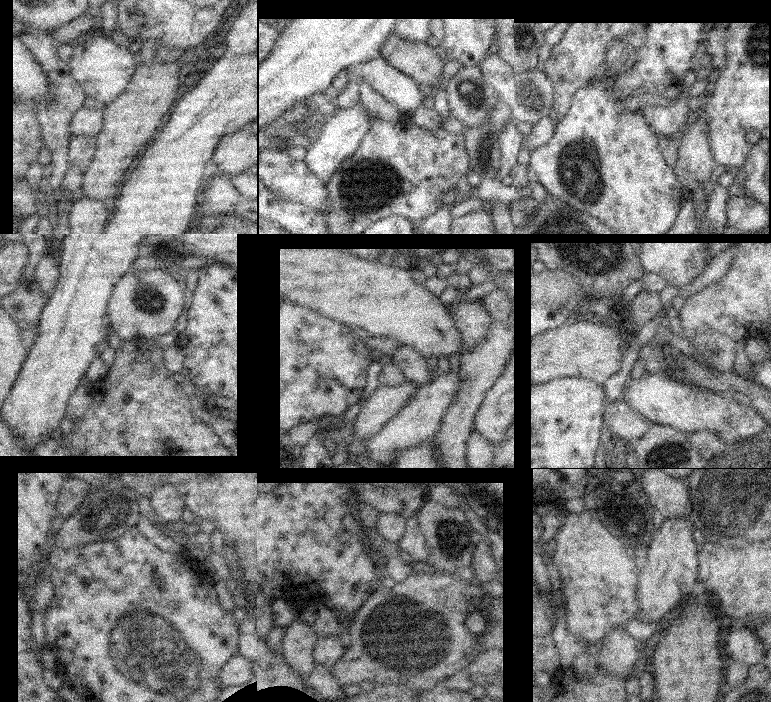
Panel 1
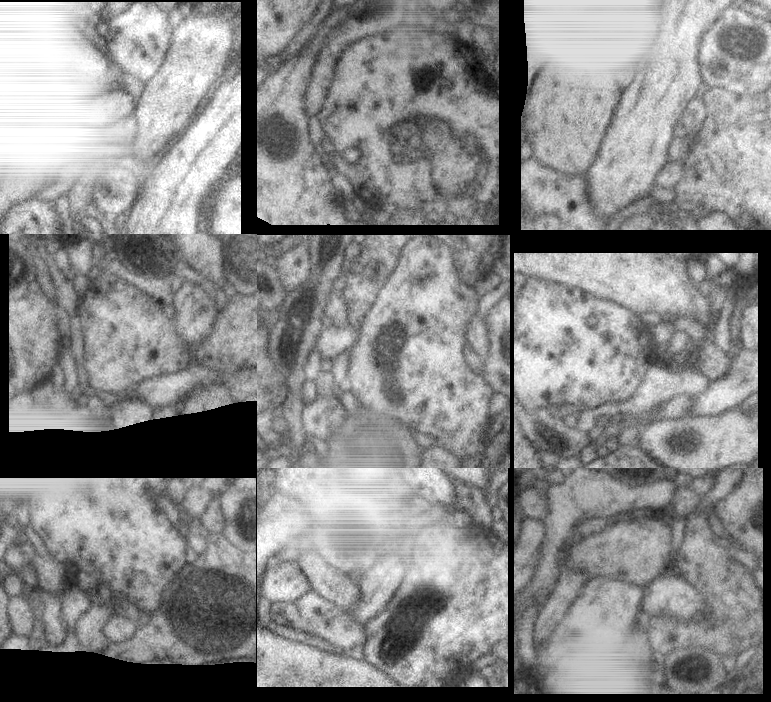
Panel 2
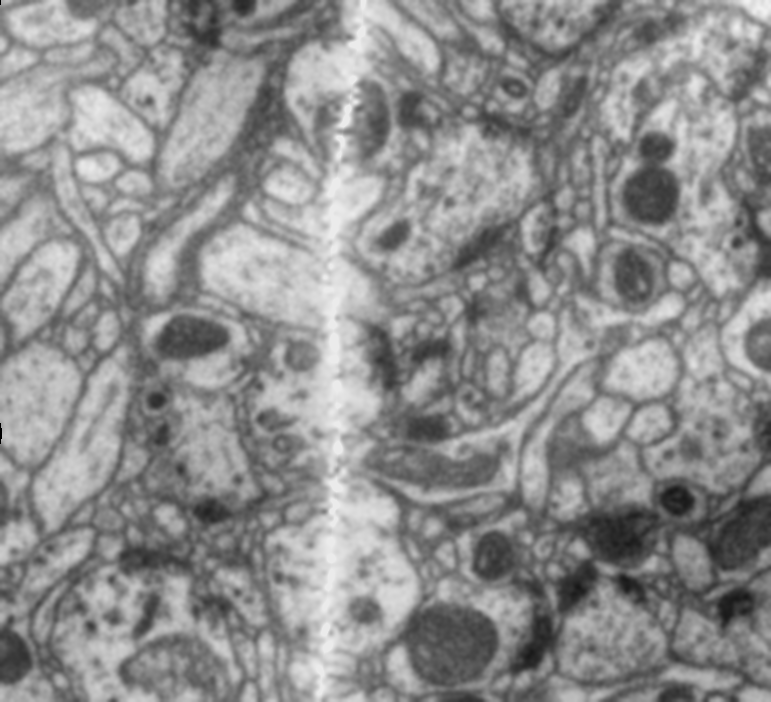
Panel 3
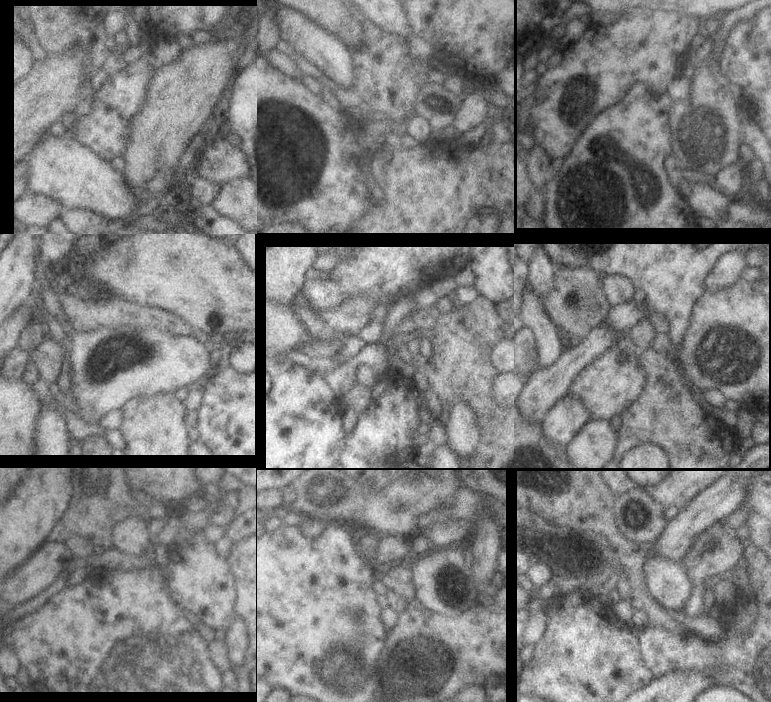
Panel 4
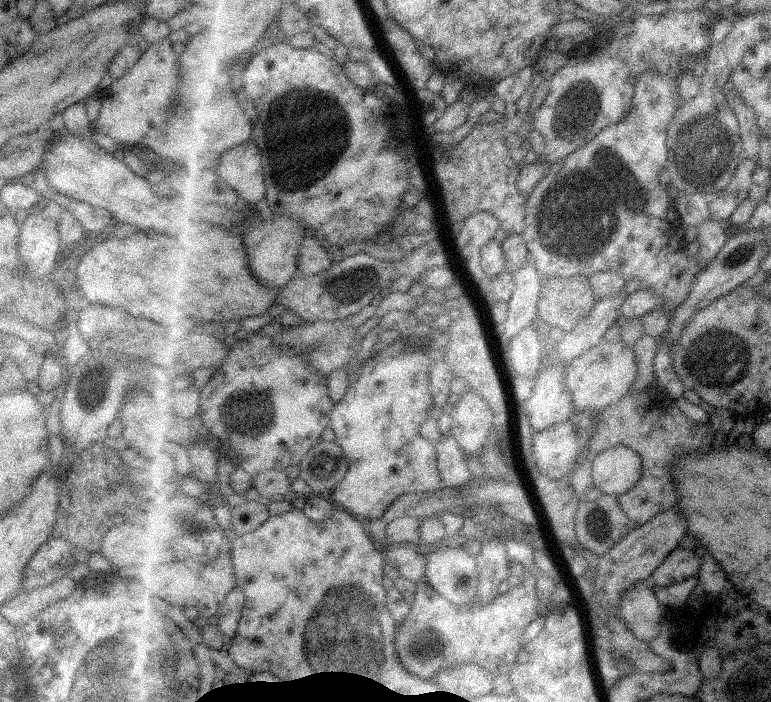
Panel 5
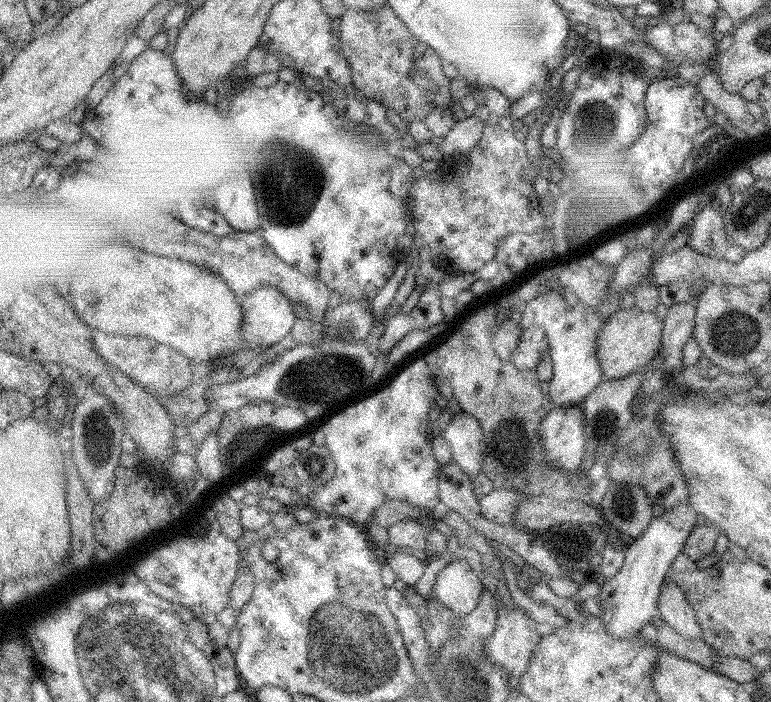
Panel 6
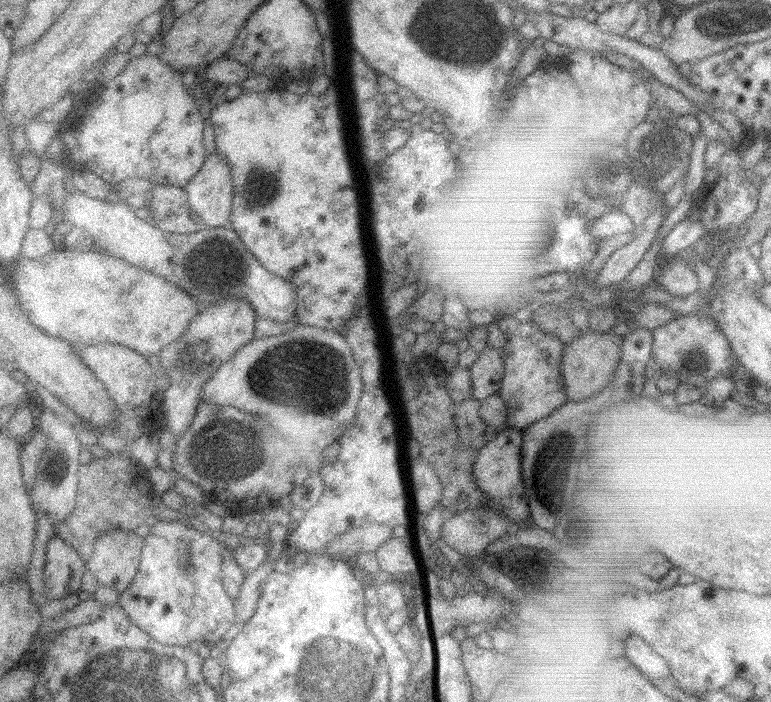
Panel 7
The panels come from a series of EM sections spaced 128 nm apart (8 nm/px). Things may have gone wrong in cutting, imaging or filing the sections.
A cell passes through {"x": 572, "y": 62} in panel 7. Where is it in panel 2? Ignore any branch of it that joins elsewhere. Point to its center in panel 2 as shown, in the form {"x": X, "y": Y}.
{"x": 410, "y": 363}

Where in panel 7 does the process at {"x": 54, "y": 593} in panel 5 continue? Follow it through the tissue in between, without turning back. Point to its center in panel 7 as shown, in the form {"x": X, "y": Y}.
{"x": 88, "y": 612}

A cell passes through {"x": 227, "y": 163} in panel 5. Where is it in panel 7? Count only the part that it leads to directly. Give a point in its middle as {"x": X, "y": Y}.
{"x": 213, "y": 192}

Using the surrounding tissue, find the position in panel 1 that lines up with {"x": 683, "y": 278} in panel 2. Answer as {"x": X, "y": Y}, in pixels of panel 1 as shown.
{"x": 405, "y": 294}

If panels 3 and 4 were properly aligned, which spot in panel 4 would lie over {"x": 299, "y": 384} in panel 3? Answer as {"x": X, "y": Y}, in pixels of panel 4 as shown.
{"x": 245, "y": 385}

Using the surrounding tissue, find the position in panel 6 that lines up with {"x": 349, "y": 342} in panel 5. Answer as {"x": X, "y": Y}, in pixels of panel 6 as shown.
{"x": 355, "y": 377}

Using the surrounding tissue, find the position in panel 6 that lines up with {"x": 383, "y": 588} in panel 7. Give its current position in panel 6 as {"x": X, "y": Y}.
{"x": 400, "y": 562}

